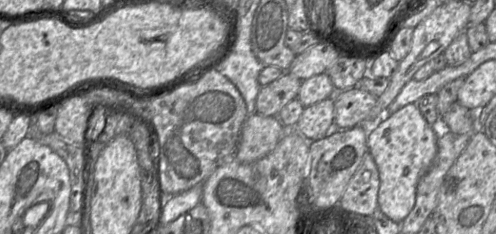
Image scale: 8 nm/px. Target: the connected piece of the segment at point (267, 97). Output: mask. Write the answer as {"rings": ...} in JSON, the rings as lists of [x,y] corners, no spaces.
{"rings":[[[290,72],[261,86],[256,98],[256,112],[263,116],[277,116],[283,106],[297,98],[301,80]]]}

